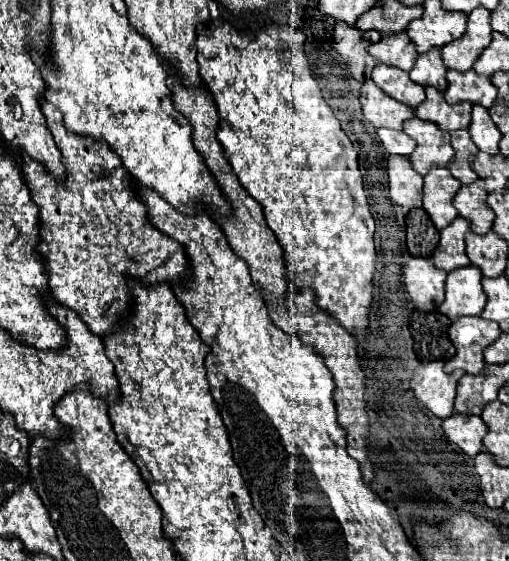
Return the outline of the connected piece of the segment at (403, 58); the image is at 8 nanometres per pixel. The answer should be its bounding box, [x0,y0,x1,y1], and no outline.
[368,33,418,71]

